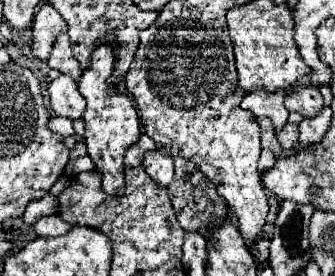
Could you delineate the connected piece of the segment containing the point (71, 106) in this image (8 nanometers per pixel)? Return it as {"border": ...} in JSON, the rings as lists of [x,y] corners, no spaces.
{"border":[[[60,74],[56,80],[50,82],[48,86],[48,96],[50,96],[50,108],[56,116],[68,118],[68,120],[78,120],[84,114],[84,98],[78,92],[78,84]]]}

